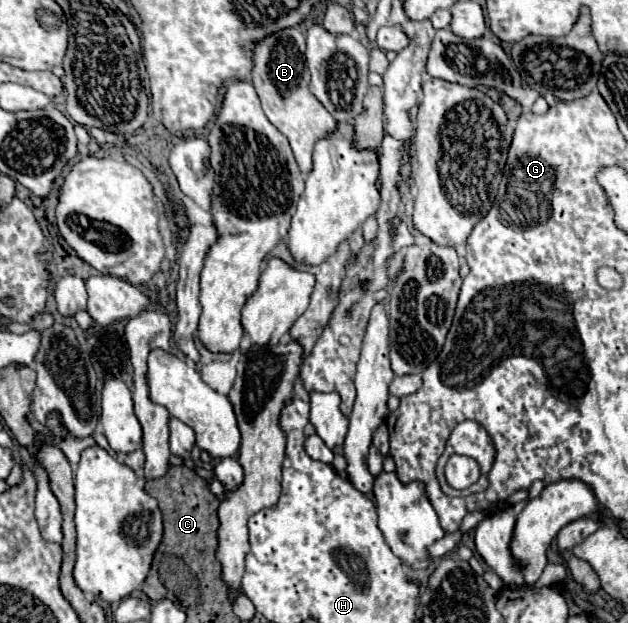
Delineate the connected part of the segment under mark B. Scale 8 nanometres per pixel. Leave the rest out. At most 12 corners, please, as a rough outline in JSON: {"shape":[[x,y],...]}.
{"shape":[[267,35],[253,49],[253,87],[267,119],[311,169],[335,119],[309,91],[305,35]]}

